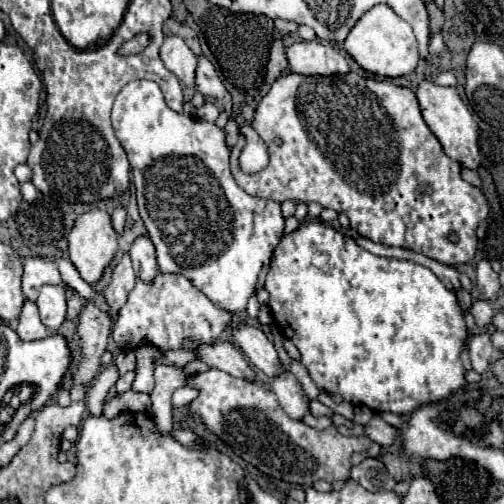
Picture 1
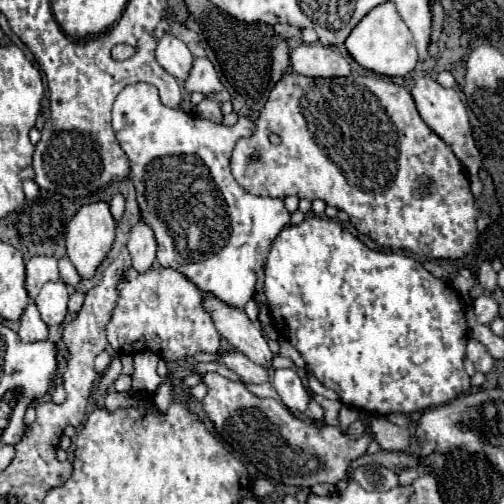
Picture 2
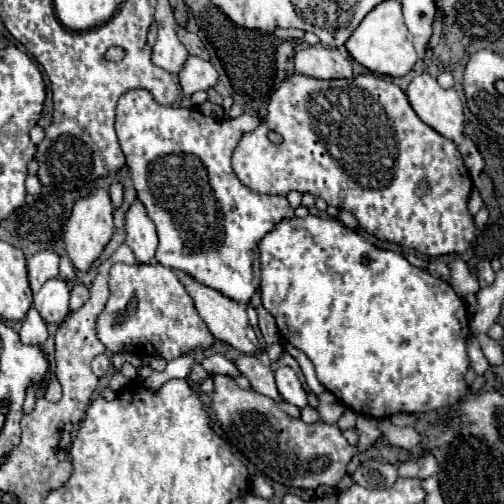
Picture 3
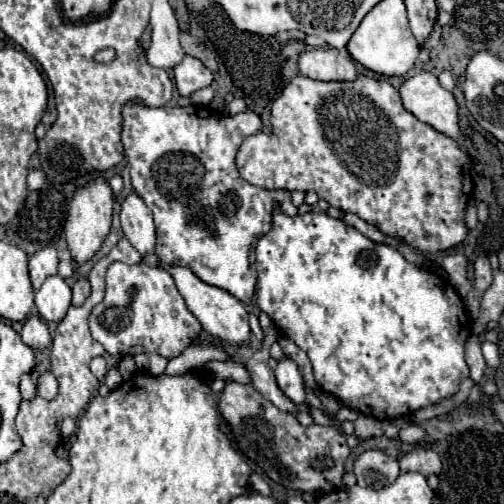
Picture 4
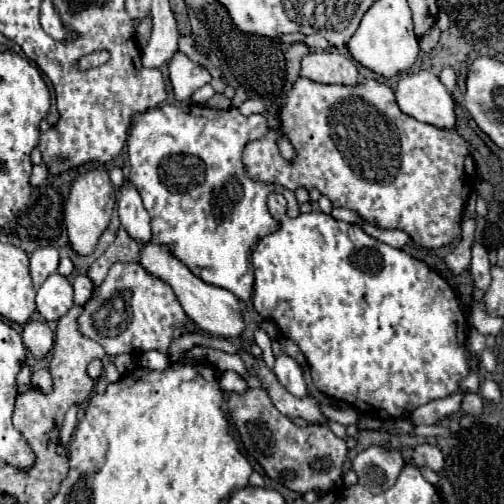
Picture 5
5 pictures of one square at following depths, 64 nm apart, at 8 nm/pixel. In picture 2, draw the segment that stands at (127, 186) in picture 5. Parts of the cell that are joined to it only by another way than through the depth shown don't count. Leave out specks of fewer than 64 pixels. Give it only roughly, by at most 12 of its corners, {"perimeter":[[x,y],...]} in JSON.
{"perimeter":[[144,222],[132,228],[132,266],[144,274],[156,266],[156,240]]}

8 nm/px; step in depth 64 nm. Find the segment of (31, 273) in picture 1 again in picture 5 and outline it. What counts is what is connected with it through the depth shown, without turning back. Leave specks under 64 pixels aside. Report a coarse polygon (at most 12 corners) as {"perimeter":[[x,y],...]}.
{"perimeter":[[38,248],[30,256],[34,288],[58,270],[58,250]]}

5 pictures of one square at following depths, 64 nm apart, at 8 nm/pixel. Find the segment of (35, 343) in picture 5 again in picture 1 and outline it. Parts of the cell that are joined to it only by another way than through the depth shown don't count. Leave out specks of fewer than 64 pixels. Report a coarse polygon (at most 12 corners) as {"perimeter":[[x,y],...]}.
{"perimeter":[[24,302],[18,316],[18,336],[40,340],[48,330],[34,302]]}

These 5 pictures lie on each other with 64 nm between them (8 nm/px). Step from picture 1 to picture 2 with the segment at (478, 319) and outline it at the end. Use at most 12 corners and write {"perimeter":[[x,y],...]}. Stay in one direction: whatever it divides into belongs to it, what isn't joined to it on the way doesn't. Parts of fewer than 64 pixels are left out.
{"perimeter":[[490,294],[474,300],[474,314],[480,324],[498,316],[498,304]]}

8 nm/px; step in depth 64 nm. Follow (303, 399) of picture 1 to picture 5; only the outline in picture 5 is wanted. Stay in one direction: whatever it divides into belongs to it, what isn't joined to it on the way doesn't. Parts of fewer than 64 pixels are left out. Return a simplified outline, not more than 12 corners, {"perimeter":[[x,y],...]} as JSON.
{"perimeter":[[286,354],[274,374],[292,396],[308,394],[302,368]]}

